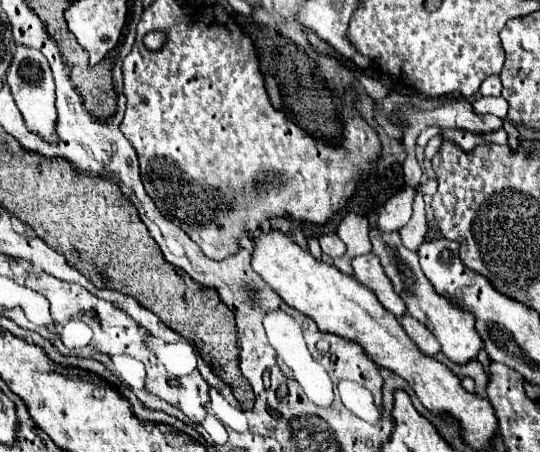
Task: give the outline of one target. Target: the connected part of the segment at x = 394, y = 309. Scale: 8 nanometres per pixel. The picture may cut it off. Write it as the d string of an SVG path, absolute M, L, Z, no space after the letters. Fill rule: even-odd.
M366 253L362 257L356 257L352 261L356 279L368 287L370 291L376 293L378 301L382 303L382 307L390 313L396 315L396 319L400 319L406 313L406 305L404 301L396 295L396 291L392 289L392 283L388 281L384 267L380 265L380 259L374 253Z

